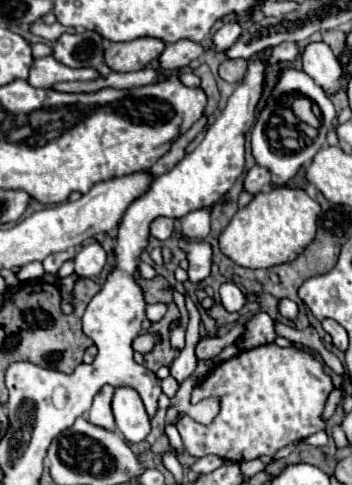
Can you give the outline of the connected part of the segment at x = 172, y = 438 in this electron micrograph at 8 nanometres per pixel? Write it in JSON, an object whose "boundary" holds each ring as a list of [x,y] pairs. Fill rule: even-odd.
{"boundary":[[[166,425],[165,434],[169,439],[171,449],[175,451],[178,455],[181,454],[184,450],[184,446],[183,446],[180,434],[177,430],[177,426]]]}

